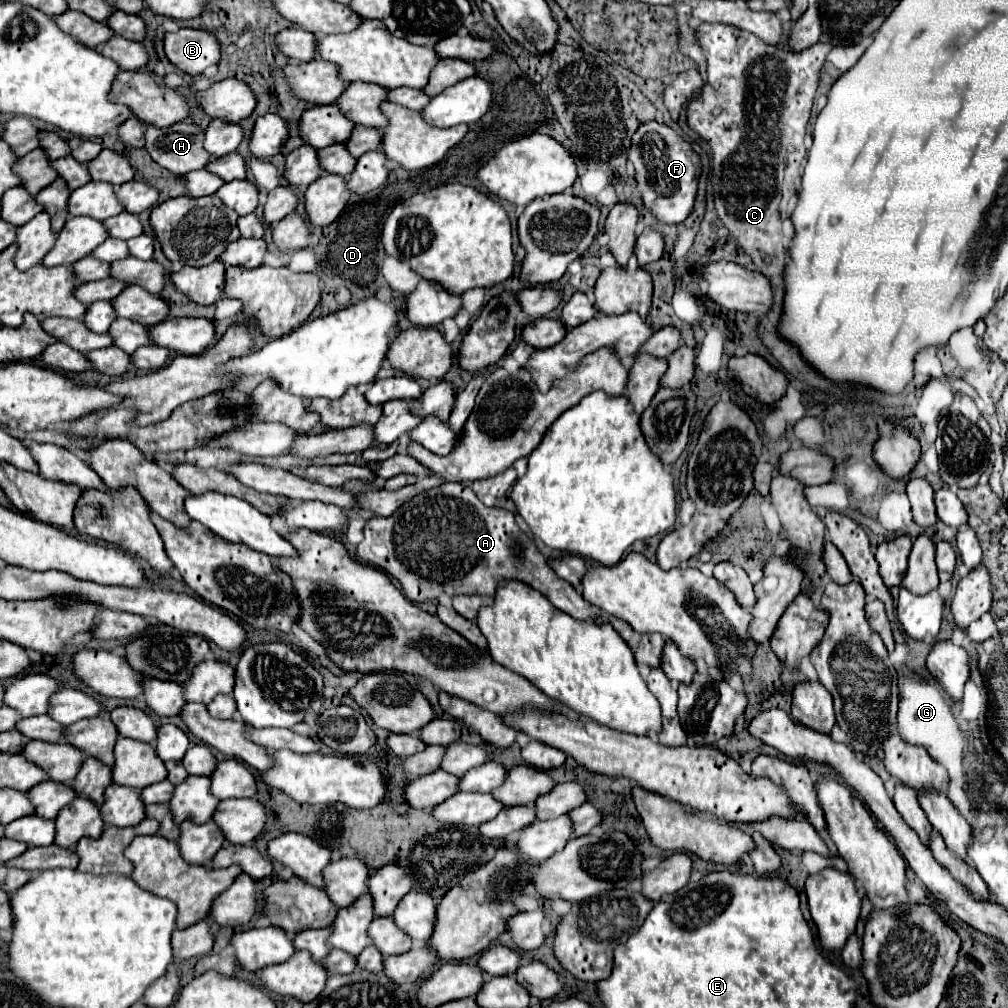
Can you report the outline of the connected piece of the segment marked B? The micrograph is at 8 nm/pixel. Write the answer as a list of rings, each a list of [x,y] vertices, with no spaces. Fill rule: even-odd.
[[[180,28],[178,32],[166,32],[164,52],[174,66],[178,66],[182,72],[192,74],[192,76],[202,74],[208,66],[214,66],[220,60],[220,44],[214,40],[214,36],[204,30],[192,30],[192,28]]]

